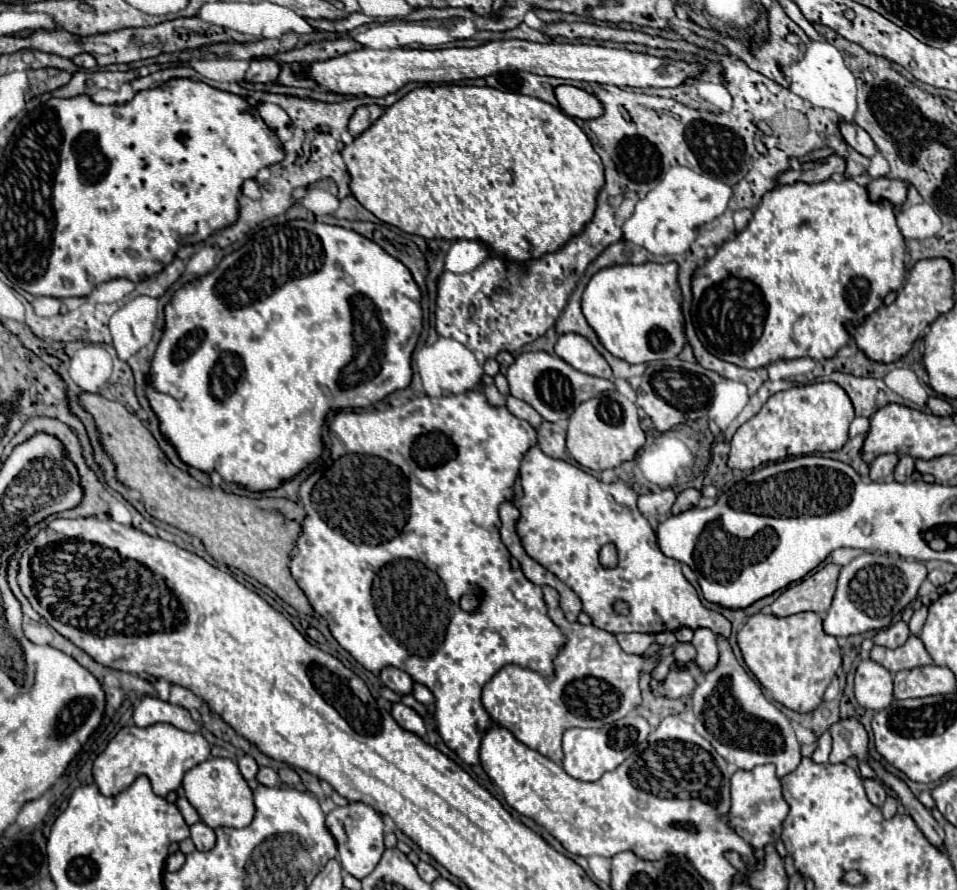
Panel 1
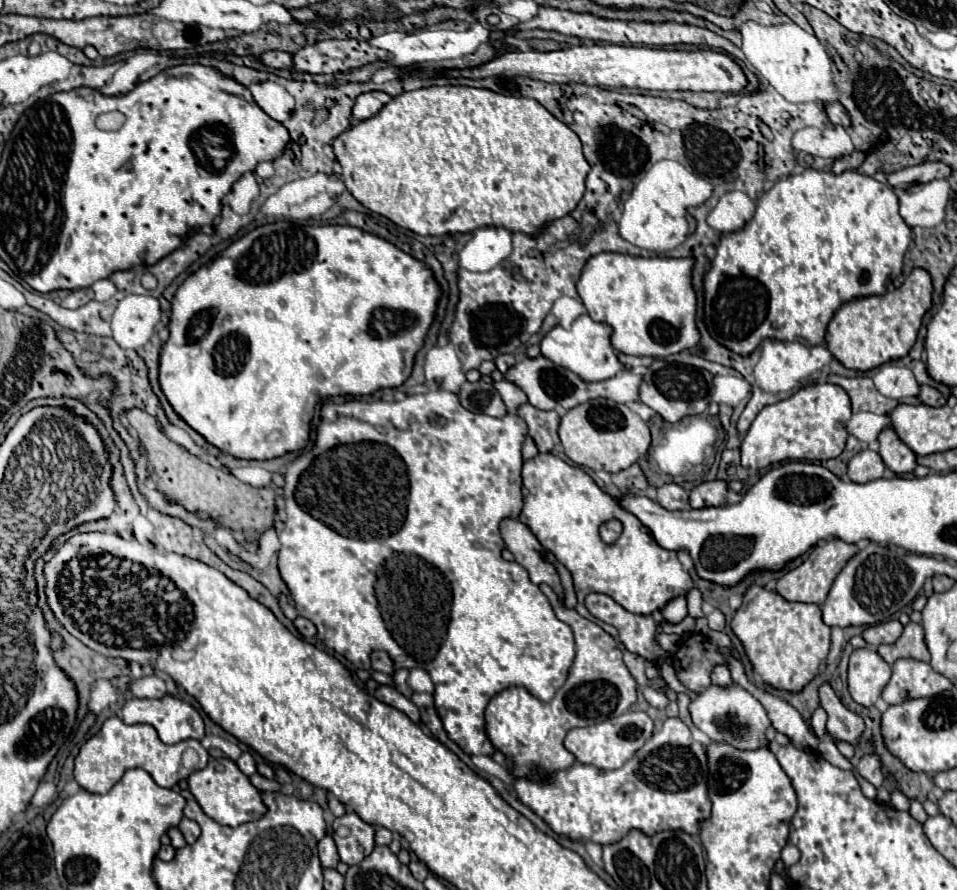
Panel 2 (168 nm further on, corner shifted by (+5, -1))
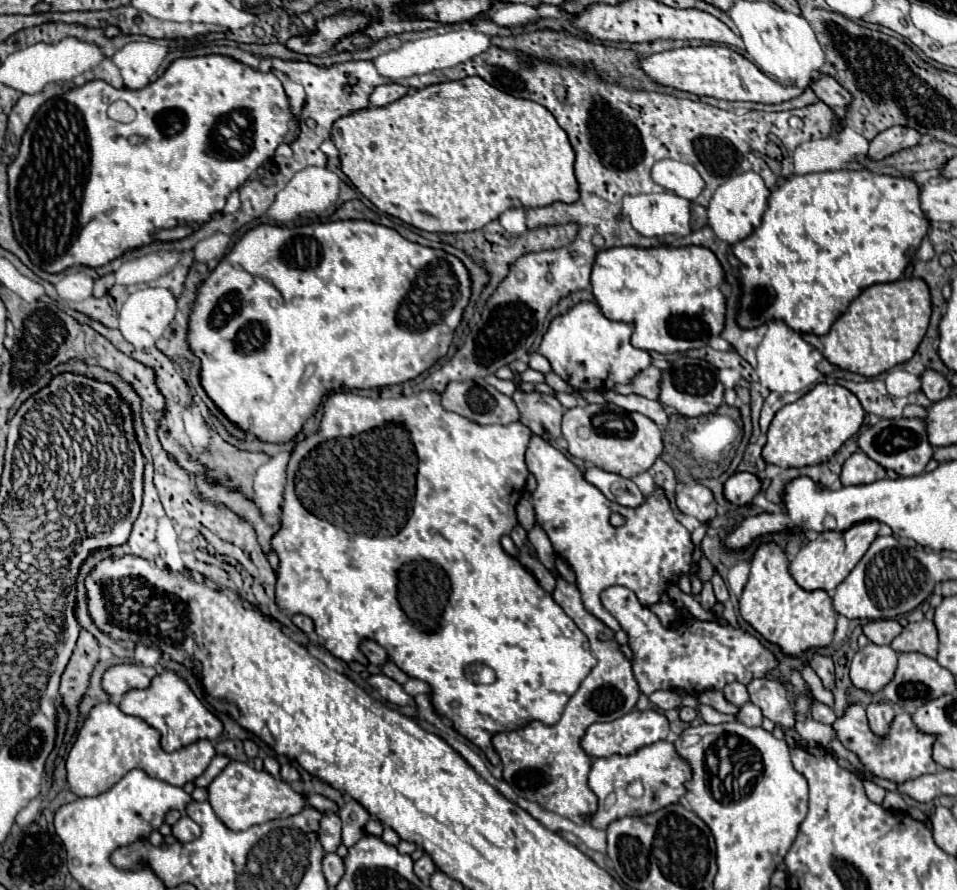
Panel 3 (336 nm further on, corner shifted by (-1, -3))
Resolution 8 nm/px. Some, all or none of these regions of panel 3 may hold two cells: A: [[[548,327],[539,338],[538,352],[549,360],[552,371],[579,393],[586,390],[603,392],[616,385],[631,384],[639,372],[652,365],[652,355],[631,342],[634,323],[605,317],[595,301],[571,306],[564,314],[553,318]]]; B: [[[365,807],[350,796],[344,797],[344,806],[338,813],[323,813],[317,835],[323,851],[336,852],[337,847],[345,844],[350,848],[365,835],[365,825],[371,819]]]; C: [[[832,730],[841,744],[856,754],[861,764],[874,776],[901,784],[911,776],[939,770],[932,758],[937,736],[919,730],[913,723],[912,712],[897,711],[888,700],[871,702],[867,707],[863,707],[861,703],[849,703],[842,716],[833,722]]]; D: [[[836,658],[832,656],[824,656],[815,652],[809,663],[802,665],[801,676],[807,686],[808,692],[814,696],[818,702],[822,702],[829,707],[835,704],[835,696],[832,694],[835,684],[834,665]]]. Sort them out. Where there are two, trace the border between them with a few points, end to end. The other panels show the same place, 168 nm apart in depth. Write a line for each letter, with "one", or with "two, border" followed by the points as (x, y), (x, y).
A: one
B: two, border (338, 813), (337, 816), (341, 822), (340, 838), (342, 842)
C: two, border (866, 707), (865, 714), (869, 727), (881, 735), (888, 730), (888, 725), (897, 711)
D: two, border (809, 663), (809, 666), (822, 683), (831, 691)

